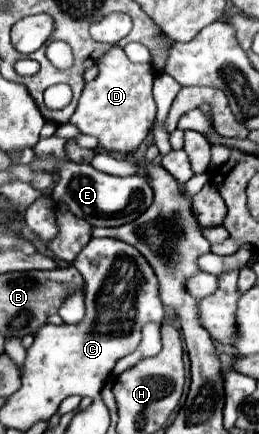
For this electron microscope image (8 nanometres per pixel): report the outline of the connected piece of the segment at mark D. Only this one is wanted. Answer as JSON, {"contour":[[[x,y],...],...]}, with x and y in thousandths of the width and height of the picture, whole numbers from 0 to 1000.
{"contour":[[[432,106],[386,143],[378,143],[378,180],[340,189],[301,253],[278,263],[270,286],[286,286],[309,304],[355,309],[378,318],[378,332],[417,350],[471,350],[486,359],[517,355],[548,323],[571,313],[571,295],[602,276],[602,235],[587,226],[587,189],[595,171],[579,147],[517,147],[494,138],[471,111]]]}

